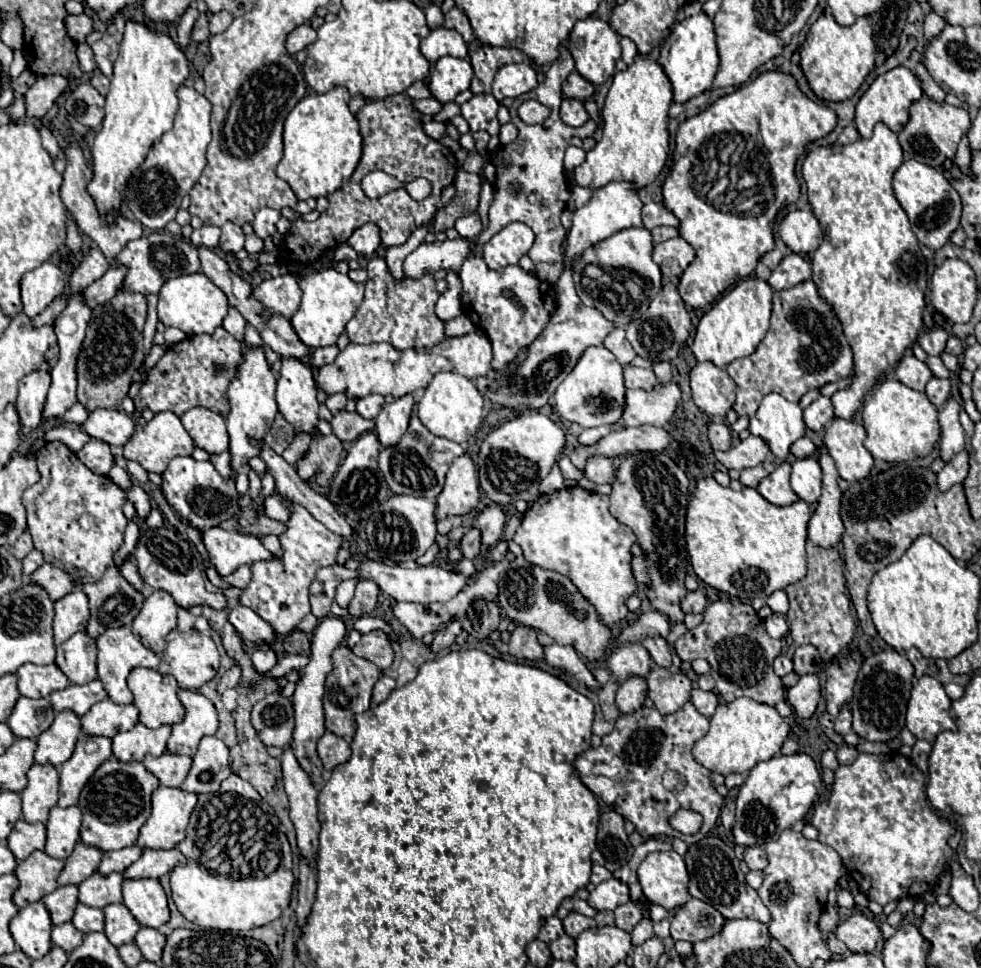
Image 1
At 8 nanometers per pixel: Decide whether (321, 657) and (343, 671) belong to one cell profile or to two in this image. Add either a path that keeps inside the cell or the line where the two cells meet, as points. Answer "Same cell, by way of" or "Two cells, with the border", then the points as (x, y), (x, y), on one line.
Two cells, with the border (327, 731), (323, 711), (325, 683), (328, 674), (334, 669), (332, 652), (342, 645)

